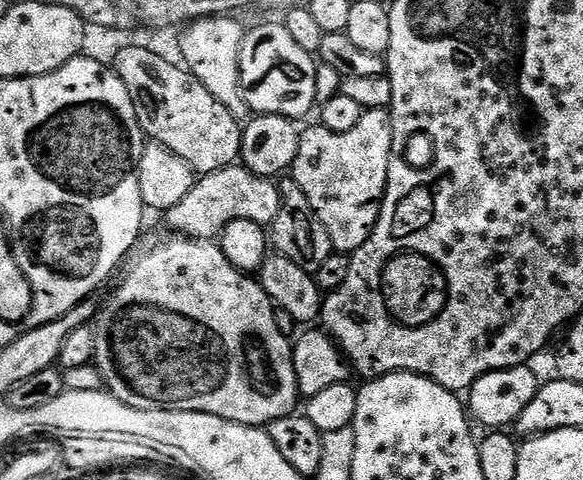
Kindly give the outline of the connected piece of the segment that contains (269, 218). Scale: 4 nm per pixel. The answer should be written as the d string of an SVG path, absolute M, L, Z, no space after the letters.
M236 163L221 171L202 174L189 195L185 195L177 207L166 210L165 217L176 234L190 237L192 241L214 242L223 229L237 219L249 219L249 223L270 227L280 207L279 185L272 178L253 175L253 171Z

